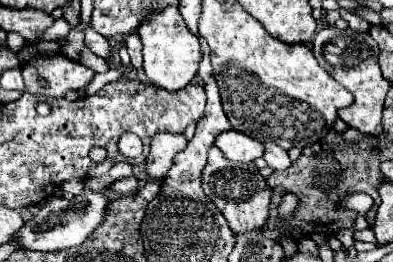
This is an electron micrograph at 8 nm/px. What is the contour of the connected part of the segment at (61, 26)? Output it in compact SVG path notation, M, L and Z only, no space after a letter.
M58 18L58 20L50 26L50 30L42 34L42 40L54 40L54 42L58 42L58 40L66 38L68 32L70 32L70 24L66 24L64 18Z

